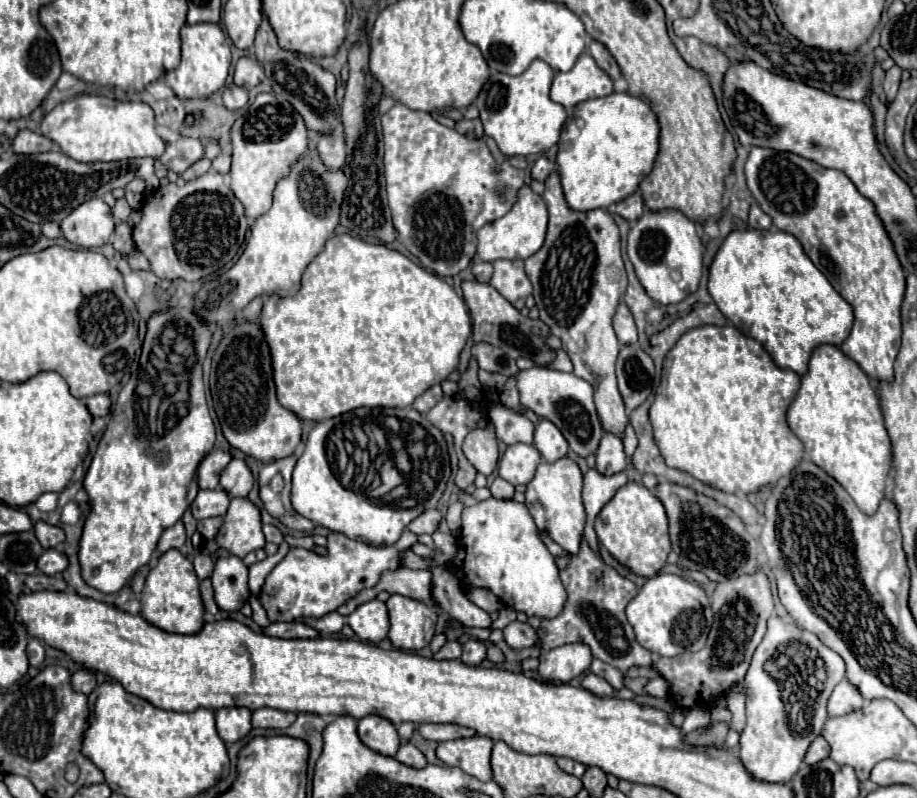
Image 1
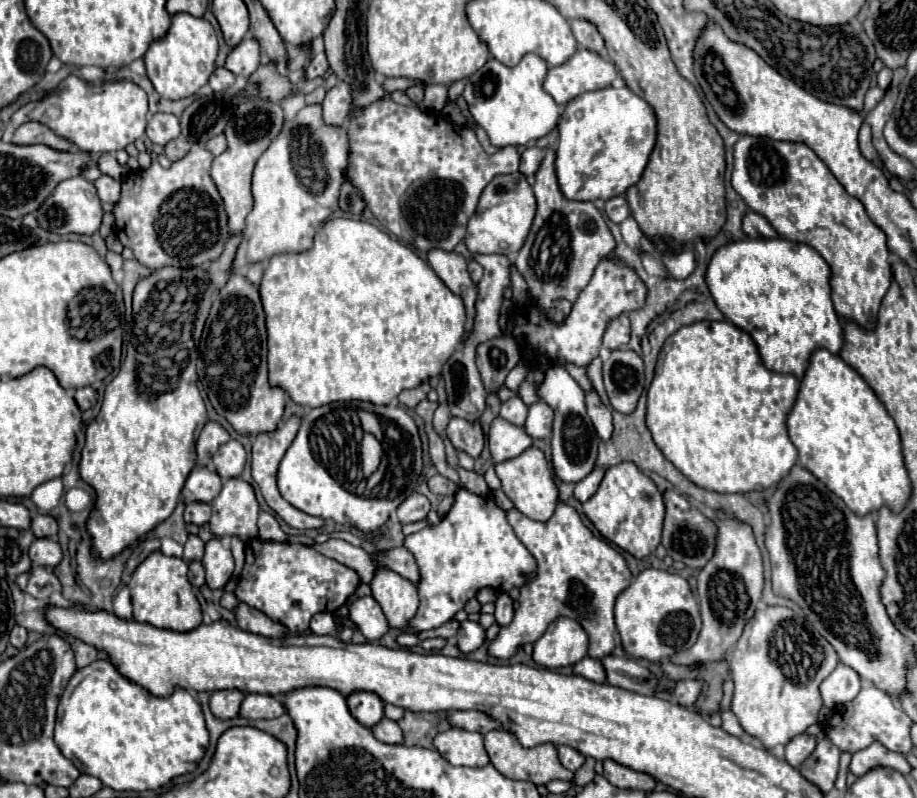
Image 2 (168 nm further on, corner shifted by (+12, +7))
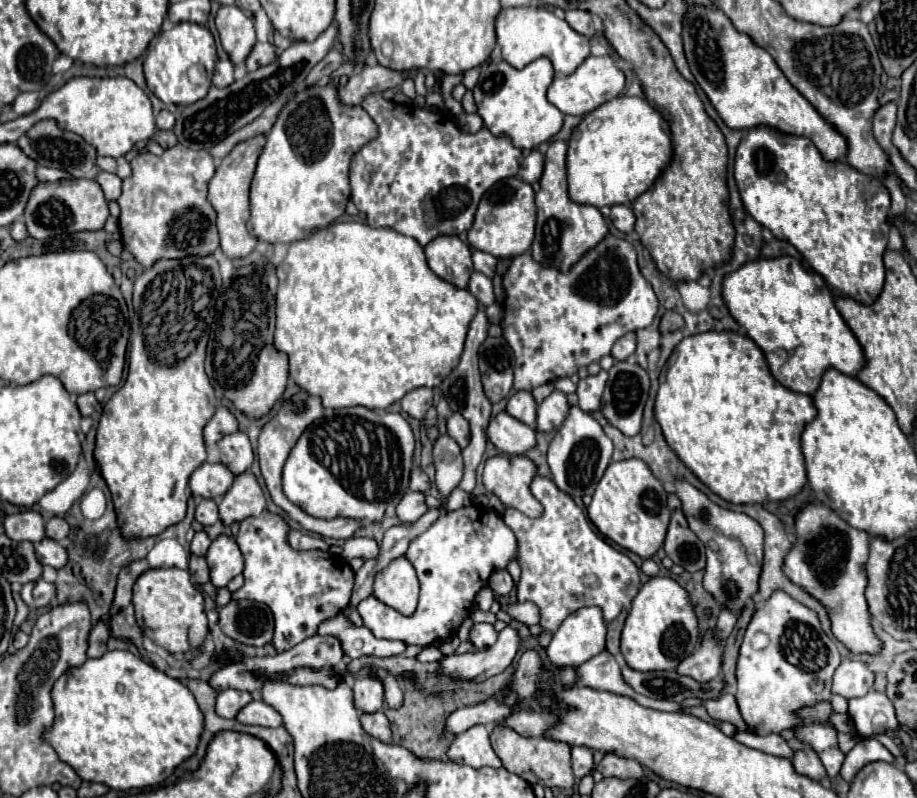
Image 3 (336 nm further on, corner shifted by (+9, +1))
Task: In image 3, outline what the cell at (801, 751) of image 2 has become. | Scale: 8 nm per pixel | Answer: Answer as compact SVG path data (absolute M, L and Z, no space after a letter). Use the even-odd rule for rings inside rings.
M803 748L803 750L797 750L793 754L793 766L799 774L807 776L807 778L813 778L813 780L819 780L821 776L825 776L825 768L821 766L821 760L819 756L815 754L813 748Z

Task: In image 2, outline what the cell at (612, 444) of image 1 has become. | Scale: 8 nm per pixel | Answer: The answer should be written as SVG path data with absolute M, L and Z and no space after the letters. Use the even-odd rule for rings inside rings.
M590 390L586 394L586 412L592 418L592 424L602 440L608 440L612 436L612 410L602 404L596 390Z

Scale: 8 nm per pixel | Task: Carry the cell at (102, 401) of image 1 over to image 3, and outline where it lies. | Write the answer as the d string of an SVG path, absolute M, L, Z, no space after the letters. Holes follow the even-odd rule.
M87 392L87 394L81 394L81 396L77 398L77 406L79 406L79 410L81 410L83 416L91 416L91 414L95 412L97 400L95 400L95 396L93 396L91 392Z

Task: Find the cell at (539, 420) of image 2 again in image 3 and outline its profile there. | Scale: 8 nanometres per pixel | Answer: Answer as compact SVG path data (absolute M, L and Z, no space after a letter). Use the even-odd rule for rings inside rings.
M553 392L549 398L543 400L543 404L537 408L537 430L539 432L553 432L561 426L569 410L567 396L563 392Z

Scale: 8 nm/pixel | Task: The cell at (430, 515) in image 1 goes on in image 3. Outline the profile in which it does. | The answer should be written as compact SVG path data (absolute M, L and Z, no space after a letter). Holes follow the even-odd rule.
M407 492L397 506L397 518L403 524L415 524L427 512L423 492Z

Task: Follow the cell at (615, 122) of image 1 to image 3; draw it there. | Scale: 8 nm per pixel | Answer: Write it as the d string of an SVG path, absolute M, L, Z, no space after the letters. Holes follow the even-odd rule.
M617 96L603 102L589 114L585 114L575 128L567 150L567 178L569 198L577 204L591 204L595 208L625 204L629 206L639 194L643 194L655 178L665 170L671 158L671 132L663 116L637 96Z

